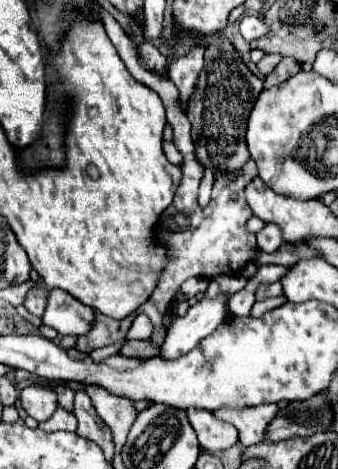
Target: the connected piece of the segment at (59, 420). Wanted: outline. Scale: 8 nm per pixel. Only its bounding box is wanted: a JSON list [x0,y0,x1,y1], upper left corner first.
[40,408,76,432]

